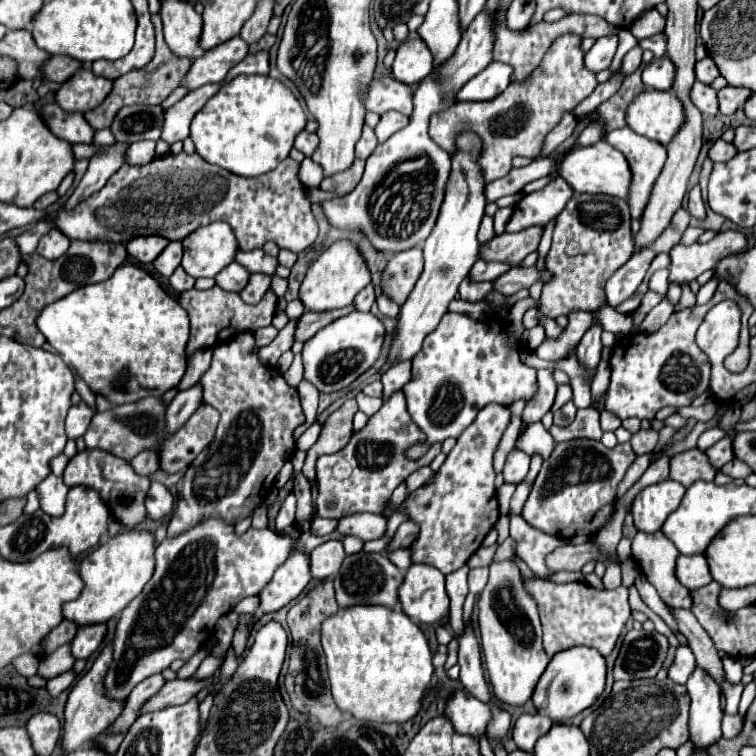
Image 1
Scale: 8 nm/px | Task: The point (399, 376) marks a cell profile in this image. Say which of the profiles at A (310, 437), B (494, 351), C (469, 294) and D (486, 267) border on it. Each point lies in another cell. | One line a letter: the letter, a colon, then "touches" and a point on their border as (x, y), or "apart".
A: apart
B: touches (412, 374)
C: apart
D: apart

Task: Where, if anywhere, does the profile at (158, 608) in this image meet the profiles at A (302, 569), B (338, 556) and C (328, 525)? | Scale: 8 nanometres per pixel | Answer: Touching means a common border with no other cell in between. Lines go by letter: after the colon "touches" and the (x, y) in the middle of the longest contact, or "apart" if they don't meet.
A: touches (280, 564)
B: touches (326, 542)
C: touches (322, 534)

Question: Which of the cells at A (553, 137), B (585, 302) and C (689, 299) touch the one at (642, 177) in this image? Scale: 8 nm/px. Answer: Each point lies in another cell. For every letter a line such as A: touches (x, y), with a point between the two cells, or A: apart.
A: apart
B: touches (629, 208)
C: apart

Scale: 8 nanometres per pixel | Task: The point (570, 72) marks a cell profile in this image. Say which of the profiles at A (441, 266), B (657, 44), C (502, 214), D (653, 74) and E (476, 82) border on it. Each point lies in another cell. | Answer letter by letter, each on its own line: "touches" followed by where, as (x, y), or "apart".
A: touches (480, 150)
B: apart
C: apart
D: apart
E: touches (484, 100)

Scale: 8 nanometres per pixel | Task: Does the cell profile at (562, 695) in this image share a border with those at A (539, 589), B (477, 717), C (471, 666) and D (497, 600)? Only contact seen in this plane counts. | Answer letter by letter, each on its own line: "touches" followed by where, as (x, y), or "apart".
A: touches (580, 644)
B: apart
C: apart
D: touches (539, 678)

